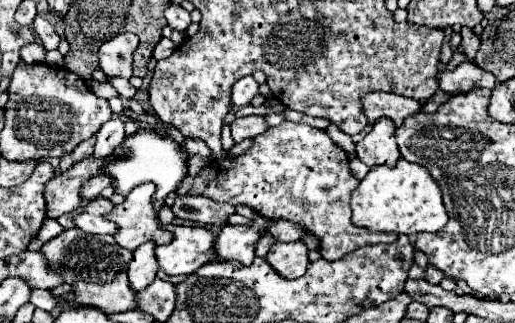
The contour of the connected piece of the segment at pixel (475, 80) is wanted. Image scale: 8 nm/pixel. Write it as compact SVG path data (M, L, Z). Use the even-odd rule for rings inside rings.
M462 62L456 70L442 70L438 72L438 86L442 92L448 94L460 94L460 92L468 92L476 86L482 88L490 88L494 90L496 86L496 78L494 74L478 68L472 62Z

